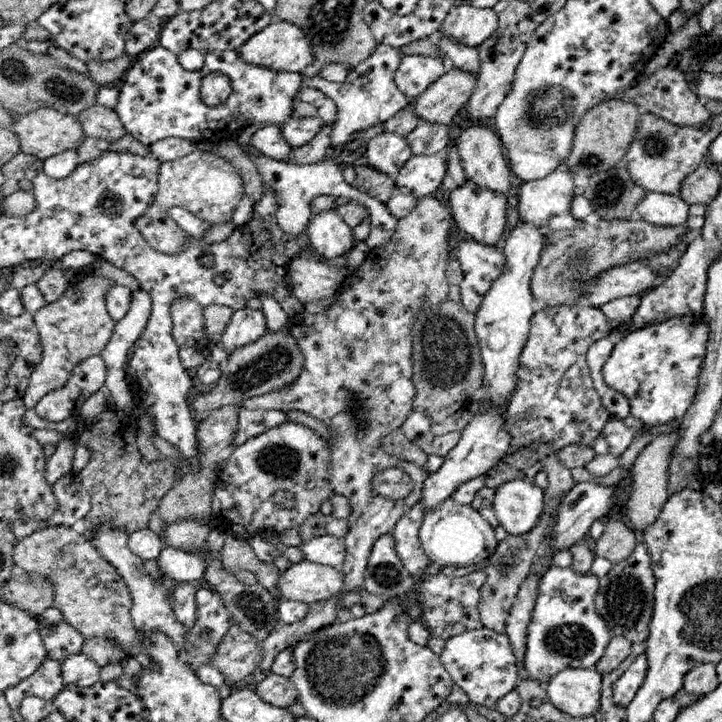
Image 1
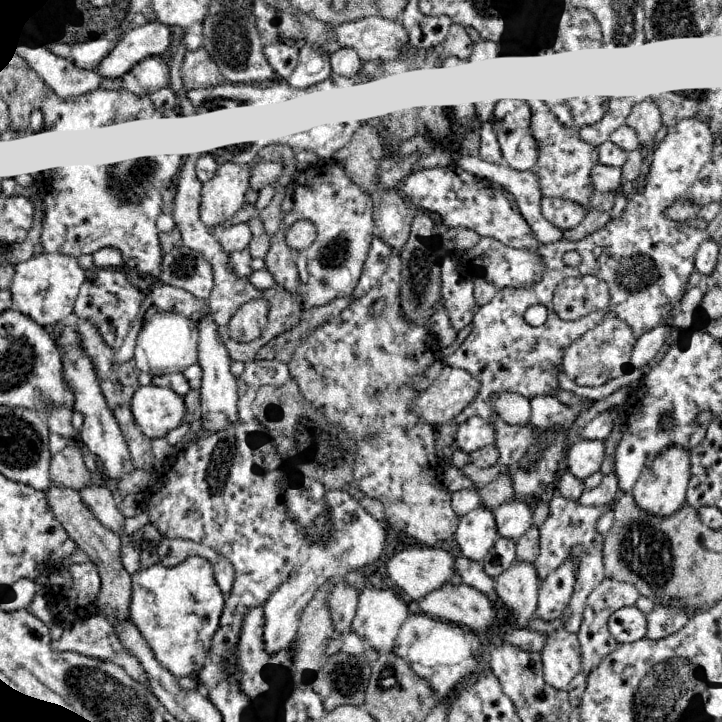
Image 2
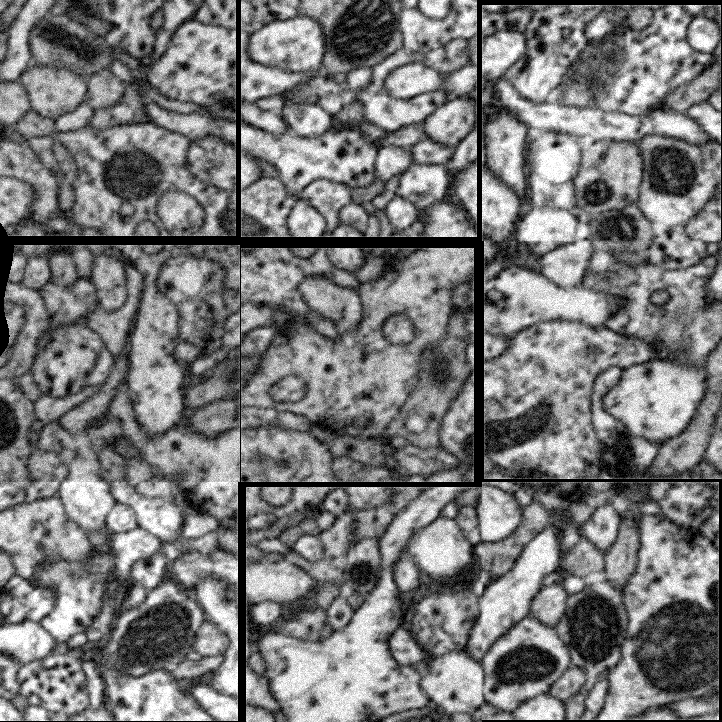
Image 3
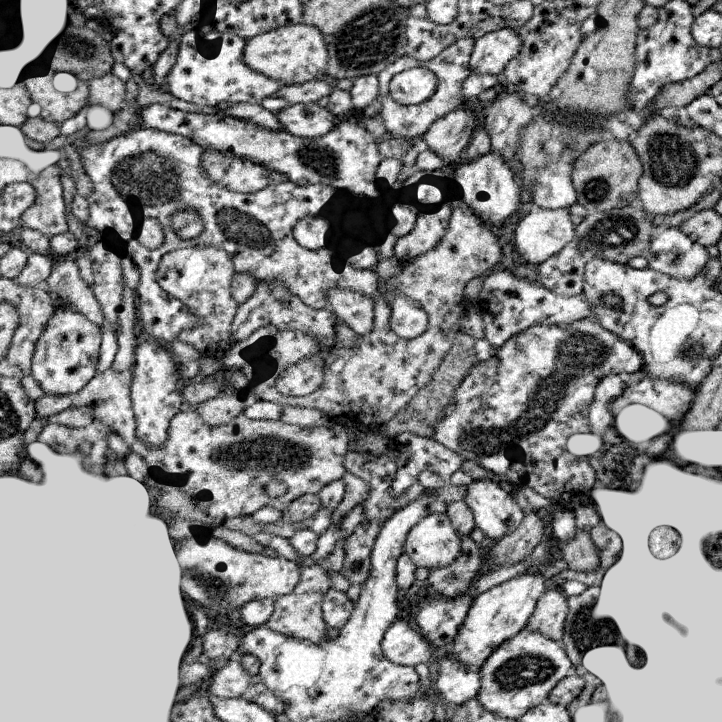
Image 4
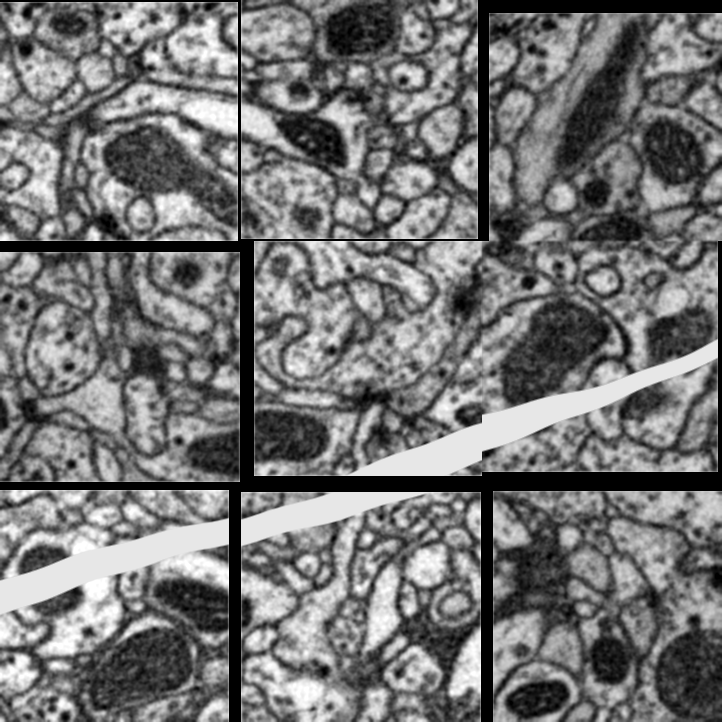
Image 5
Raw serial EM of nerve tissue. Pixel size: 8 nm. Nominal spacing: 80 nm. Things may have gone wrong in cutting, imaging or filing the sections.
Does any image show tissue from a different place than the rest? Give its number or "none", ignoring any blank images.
none

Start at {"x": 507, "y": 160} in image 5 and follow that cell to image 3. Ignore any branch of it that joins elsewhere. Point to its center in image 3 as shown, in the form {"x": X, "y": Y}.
{"x": 493, "y": 207}

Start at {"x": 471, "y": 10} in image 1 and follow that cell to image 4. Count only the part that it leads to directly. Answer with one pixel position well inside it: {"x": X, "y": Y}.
{"x": 491, "y": 54}

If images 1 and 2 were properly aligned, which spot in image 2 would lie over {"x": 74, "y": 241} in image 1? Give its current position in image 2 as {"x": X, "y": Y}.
{"x": 633, "y": 222}

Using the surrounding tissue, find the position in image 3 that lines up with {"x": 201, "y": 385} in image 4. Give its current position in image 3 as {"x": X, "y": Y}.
{"x": 200, "y": 389}

